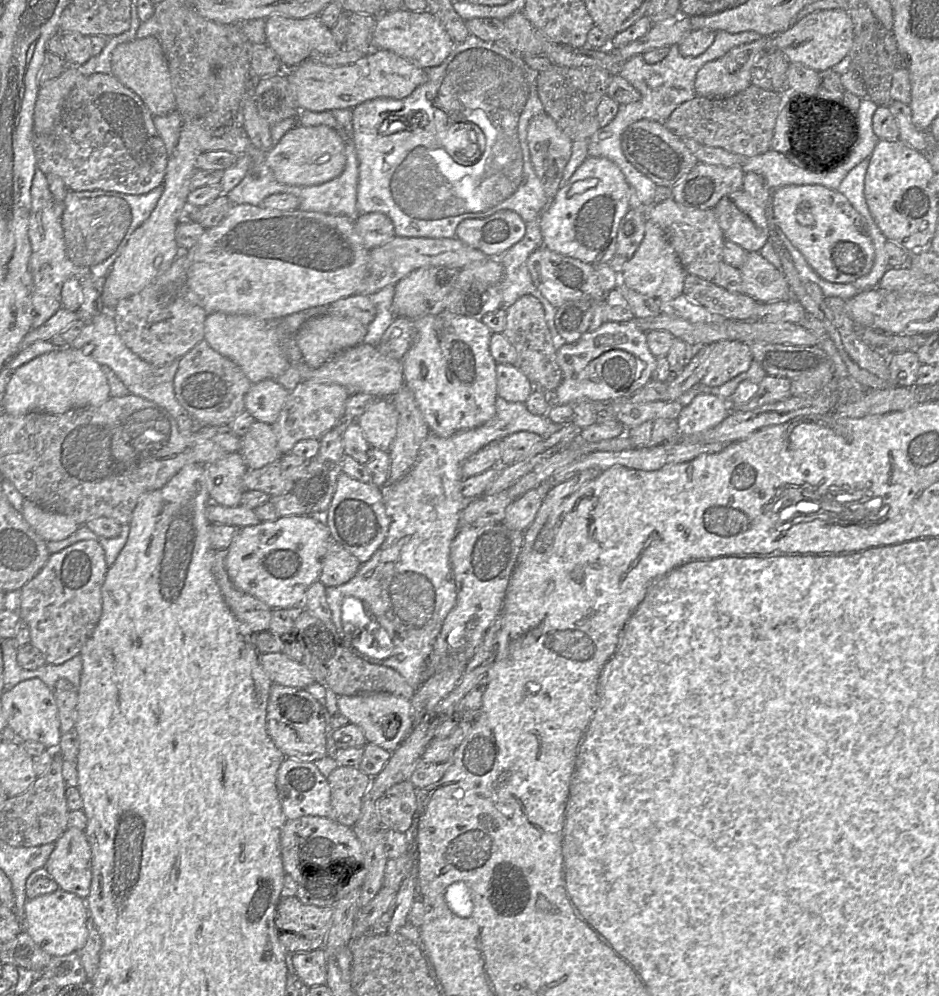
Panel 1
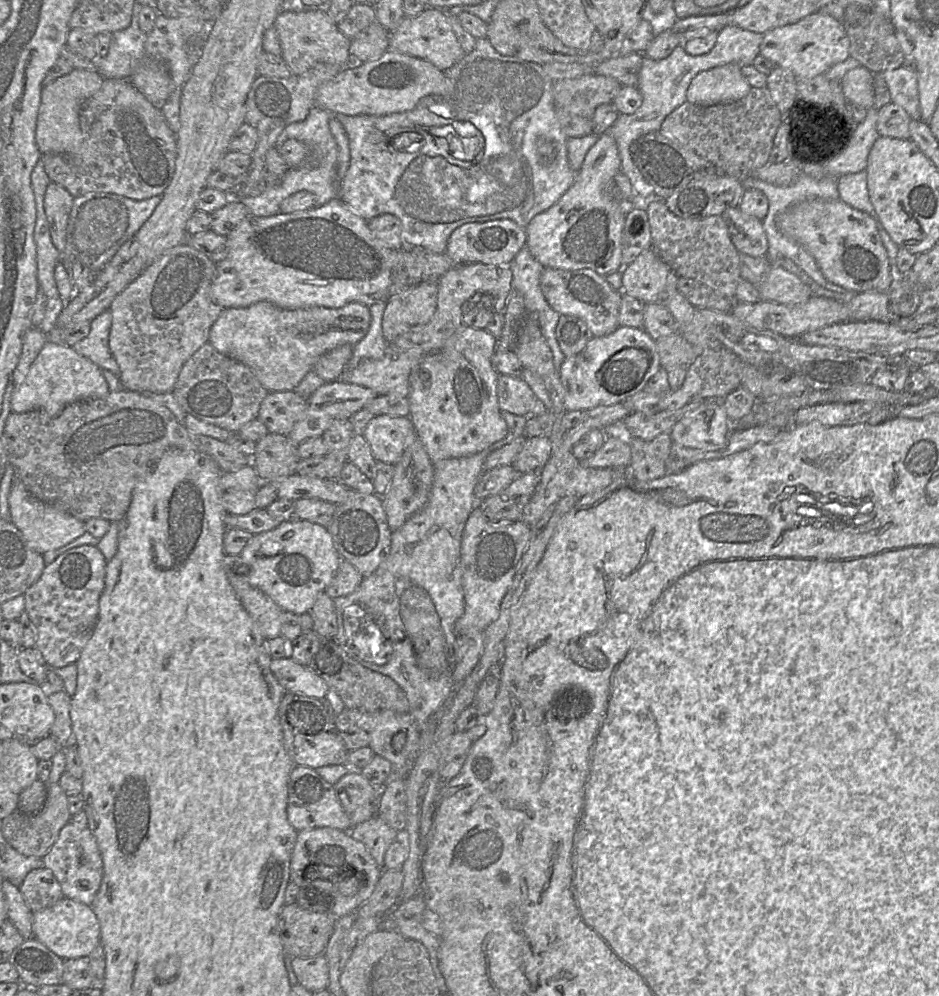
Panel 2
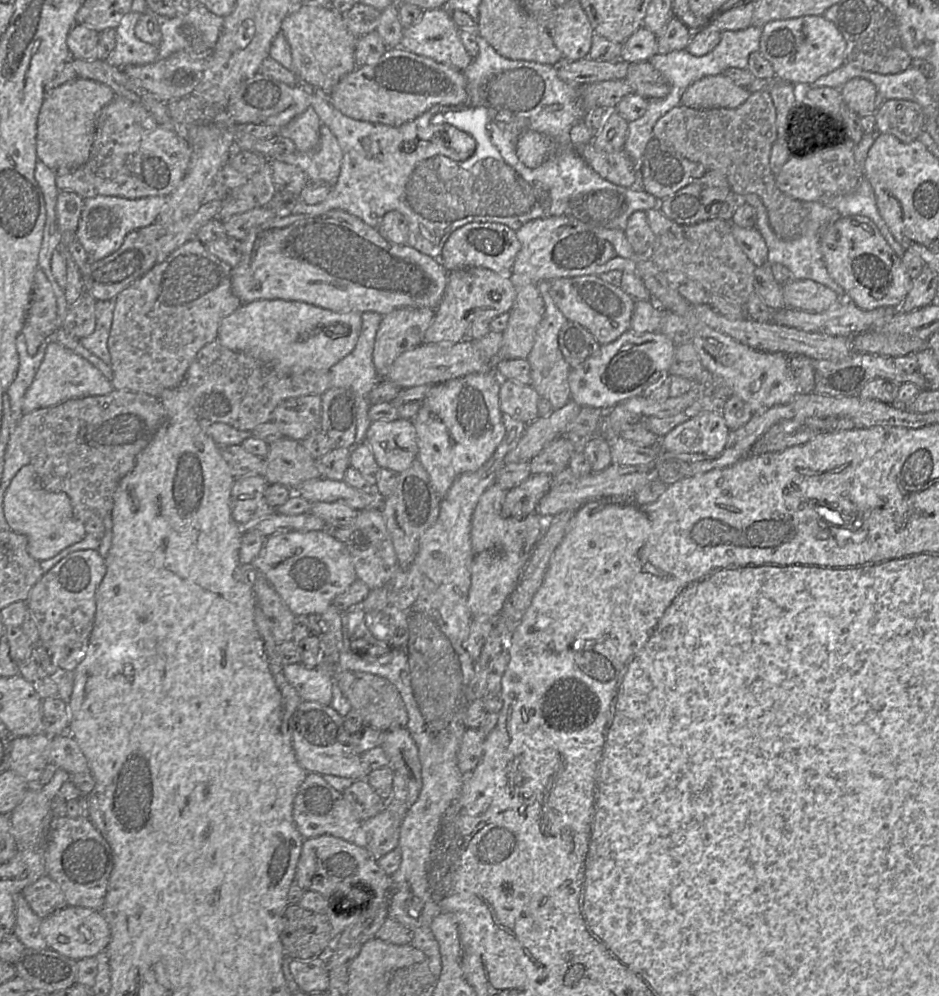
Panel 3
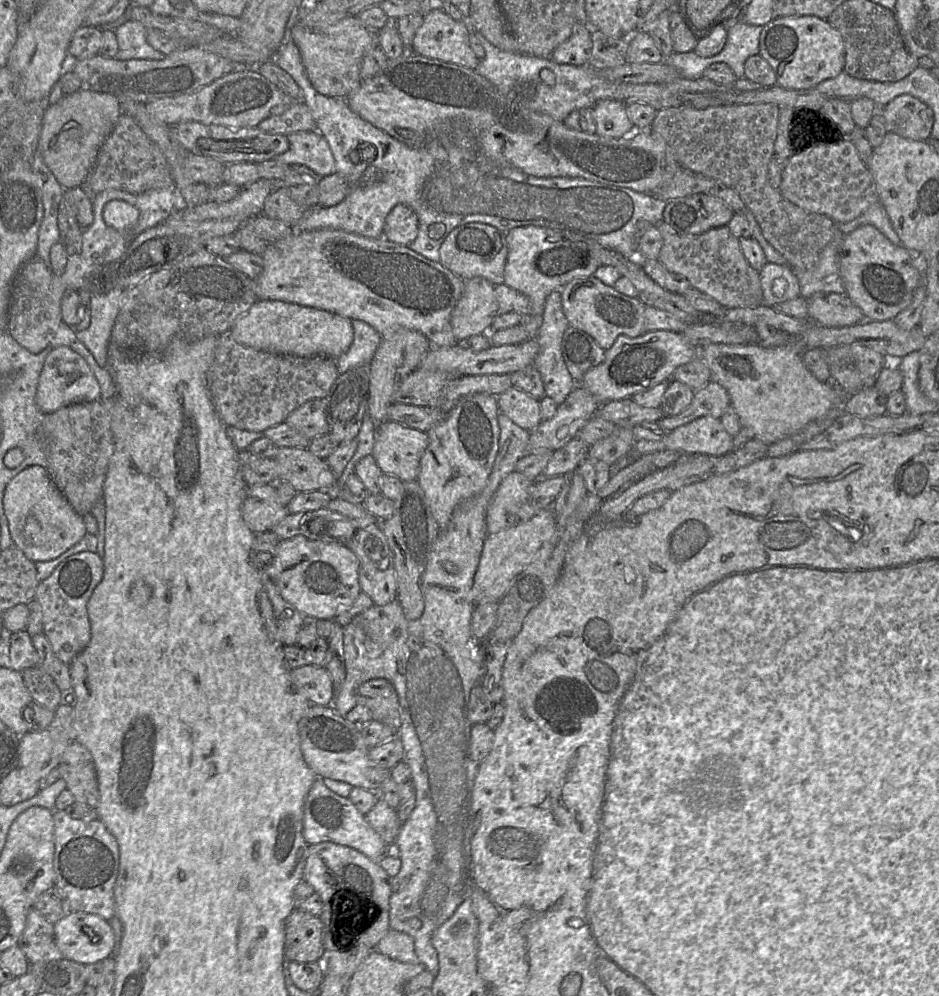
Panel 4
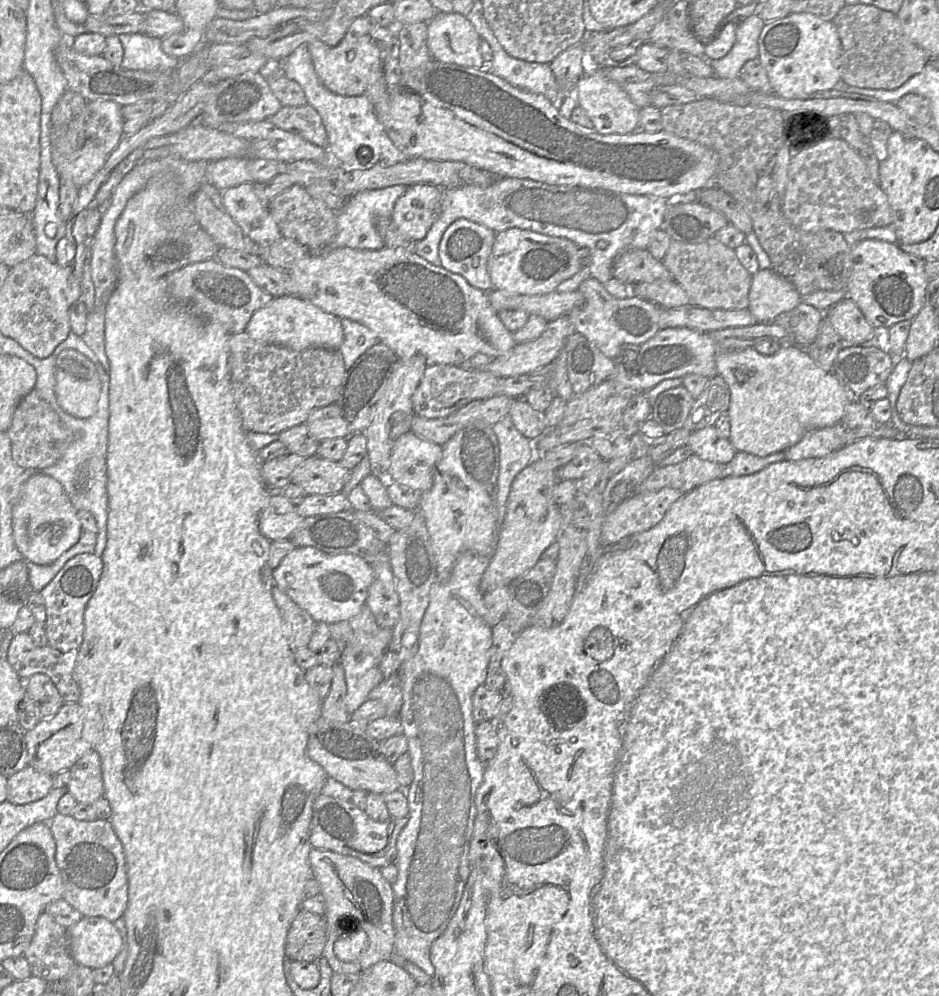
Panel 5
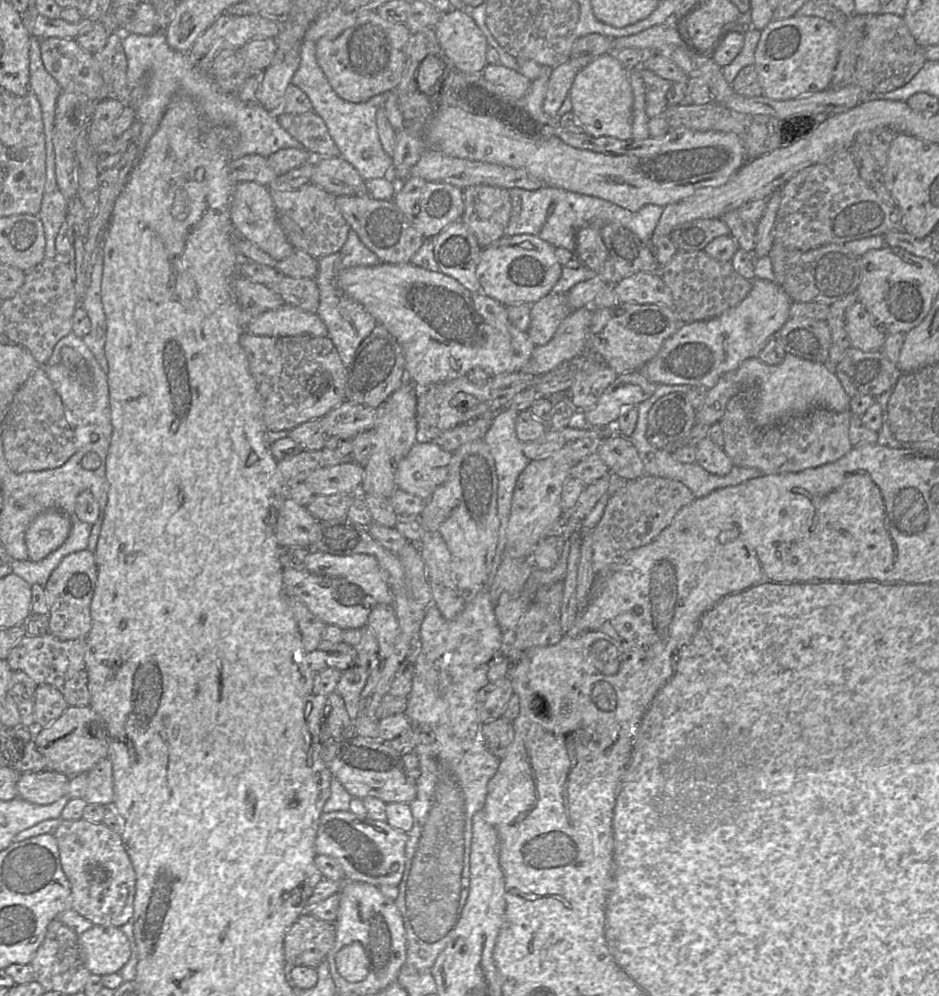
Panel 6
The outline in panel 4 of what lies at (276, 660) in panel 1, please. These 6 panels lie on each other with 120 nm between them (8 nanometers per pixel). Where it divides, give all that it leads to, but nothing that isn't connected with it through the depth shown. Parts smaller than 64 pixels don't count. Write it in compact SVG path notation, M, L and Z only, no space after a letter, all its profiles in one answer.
M307 664L291 670L291 677L310 704L332 706L334 686L327 669Z

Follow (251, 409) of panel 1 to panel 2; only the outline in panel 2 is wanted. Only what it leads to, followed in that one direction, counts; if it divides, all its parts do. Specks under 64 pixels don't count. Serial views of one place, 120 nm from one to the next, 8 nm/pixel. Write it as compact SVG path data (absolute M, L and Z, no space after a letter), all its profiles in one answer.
M292 391L269 392L260 404L258 419L260 419L269 433L287 436L294 424L304 416L307 409L307 399Z

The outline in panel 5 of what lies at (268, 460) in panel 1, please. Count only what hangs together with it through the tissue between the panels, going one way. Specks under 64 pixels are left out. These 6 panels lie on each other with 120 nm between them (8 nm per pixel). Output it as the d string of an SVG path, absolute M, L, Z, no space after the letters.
M318 455L305 457L292 472L291 481L303 488L306 495L336 494L341 492L351 470L339 462Z

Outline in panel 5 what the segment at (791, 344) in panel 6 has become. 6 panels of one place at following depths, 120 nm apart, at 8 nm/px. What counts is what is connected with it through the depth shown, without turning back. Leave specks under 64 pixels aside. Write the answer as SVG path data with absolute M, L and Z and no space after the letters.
M800 302L790 311L780 313L774 322L789 332L796 346L806 349L817 337L824 313Z

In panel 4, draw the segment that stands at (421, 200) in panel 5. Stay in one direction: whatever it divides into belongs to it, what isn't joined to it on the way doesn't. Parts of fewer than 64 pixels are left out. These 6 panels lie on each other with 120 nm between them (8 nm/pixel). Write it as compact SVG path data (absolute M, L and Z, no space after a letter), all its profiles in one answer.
M398 204L386 217L383 236L391 242L408 246L416 239L418 230L415 212L404 204Z

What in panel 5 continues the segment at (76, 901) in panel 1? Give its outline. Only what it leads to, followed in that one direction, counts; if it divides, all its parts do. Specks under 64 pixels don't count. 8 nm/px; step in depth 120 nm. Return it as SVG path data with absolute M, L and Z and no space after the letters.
M83 916L68 928L71 954L77 964L91 969L111 964L122 948L122 936L104 917Z

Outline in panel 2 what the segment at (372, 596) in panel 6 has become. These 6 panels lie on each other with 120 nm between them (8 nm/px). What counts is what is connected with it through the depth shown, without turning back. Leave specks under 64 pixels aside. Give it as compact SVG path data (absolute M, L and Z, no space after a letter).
M297 518L282 521L272 530L253 534L239 557L249 567L247 581L251 586L268 595L283 611L298 615L311 610L317 595L325 591L334 578L342 558L326 527Z

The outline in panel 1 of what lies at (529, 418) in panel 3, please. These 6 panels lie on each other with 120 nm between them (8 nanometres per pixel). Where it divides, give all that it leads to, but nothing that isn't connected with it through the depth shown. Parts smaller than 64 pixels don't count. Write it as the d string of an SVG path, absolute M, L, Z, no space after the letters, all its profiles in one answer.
M497 364L496 381L498 396L508 402L525 403L533 385L514 365Z

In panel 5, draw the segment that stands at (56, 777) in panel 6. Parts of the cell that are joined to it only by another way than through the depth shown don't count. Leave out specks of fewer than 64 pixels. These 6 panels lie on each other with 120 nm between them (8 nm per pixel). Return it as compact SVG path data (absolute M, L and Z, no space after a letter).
M32 766L25 767L7 779L7 801L13 804L38 801L53 788L53 775L41 772Z

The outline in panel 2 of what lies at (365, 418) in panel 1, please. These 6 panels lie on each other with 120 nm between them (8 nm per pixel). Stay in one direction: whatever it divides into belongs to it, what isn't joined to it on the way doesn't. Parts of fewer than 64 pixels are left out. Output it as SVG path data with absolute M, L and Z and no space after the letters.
M374 415L361 431L377 461L395 465L405 449L416 439L416 432L408 416Z

